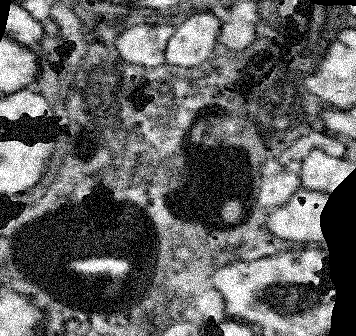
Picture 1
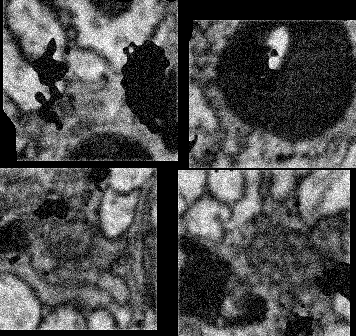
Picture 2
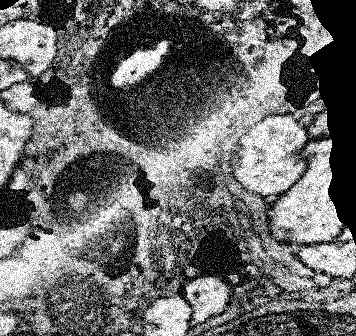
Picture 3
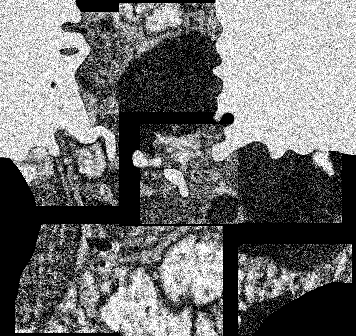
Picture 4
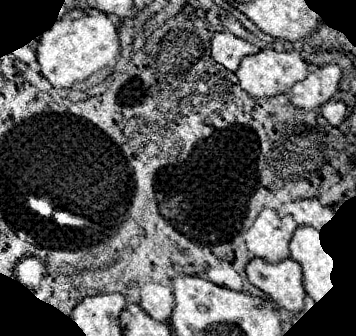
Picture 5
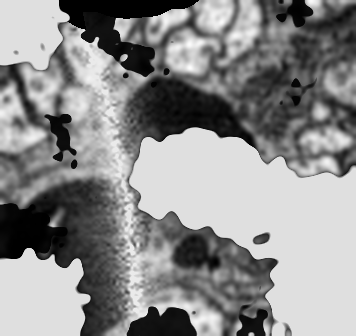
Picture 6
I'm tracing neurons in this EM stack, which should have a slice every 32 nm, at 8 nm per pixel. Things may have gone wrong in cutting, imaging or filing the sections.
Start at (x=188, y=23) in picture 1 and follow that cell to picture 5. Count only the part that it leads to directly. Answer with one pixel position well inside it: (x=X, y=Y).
(x=266, y=72)

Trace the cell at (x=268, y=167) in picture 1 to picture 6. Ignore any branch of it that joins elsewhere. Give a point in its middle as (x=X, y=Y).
(x=186, y=53)

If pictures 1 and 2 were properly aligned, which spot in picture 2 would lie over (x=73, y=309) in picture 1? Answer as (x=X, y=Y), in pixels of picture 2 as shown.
(x=219, y=66)

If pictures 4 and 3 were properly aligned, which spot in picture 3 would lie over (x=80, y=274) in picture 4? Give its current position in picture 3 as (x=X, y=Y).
(x=316, y=302)

